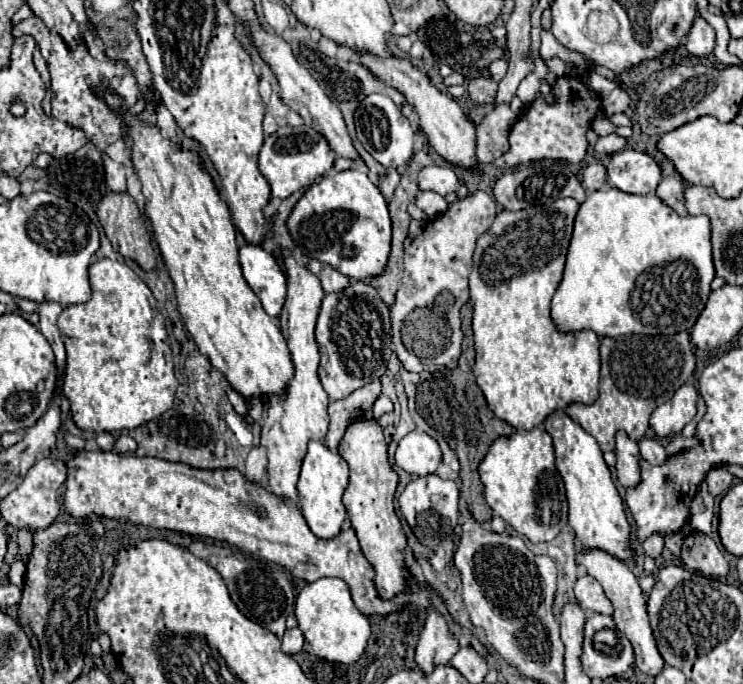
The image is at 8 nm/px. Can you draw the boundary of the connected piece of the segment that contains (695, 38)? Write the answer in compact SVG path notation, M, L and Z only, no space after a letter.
M697 17L695 23L693 23L693 29L685 41L685 47L691 55L697 55L697 57L705 57L713 51L715 47L715 31L713 27L703 19L703 17Z

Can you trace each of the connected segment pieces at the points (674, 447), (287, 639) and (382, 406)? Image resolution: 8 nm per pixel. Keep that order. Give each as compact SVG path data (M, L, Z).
M681 435L673 437L669 443L667 443L667 455L673 455L673 453L679 453L681 449L689 449L689 447L695 447L699 445L697 439L683 439Z
M299 627L287 629L281 641L283 641L283 653L287 653L287 655L299 653L303 649L303 633Z
M379 397L377 401L375 401L375 405L373 405L373 417L375 419L379 419L381 415L385 415L385 413L391 413L393 411L393 403L387 399L387 397Z

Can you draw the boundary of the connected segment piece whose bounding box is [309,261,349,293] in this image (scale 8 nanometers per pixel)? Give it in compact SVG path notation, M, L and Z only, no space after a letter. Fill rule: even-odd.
M311 261L309 263L309 271L319 277L325 293L339 293L339 291L347 289L347 285L349 285L349 277L345 277L343 273L339 273L331 265L325 265L325 263L319 263L319 261Z

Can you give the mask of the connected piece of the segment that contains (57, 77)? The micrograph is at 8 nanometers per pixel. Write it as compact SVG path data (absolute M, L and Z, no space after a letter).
M29 17L25 21L21 21L17 27L13 27L13 39L21 37L21 35L31 35L37 43L39 49L49 65L49 73L51 73L51 91L53 91L53 99L51 99L51 113L53 117L73 125L73 127L81 127L89 141L95 143L101 151L105 151L111 143L115 143L117 139L123 137L121 133L121 115L111 111L95 93L93 89L111 89L115 91L121 99L123 99L123 107L129 109L129 105L133 105L139 97L139 83L133 75L133 69L127 65L127 61L97 61L95 57L91 57L91 53L79 45L75 51L71 51L61 37L57 37L55 33L51 33L45 23L39 17Z

